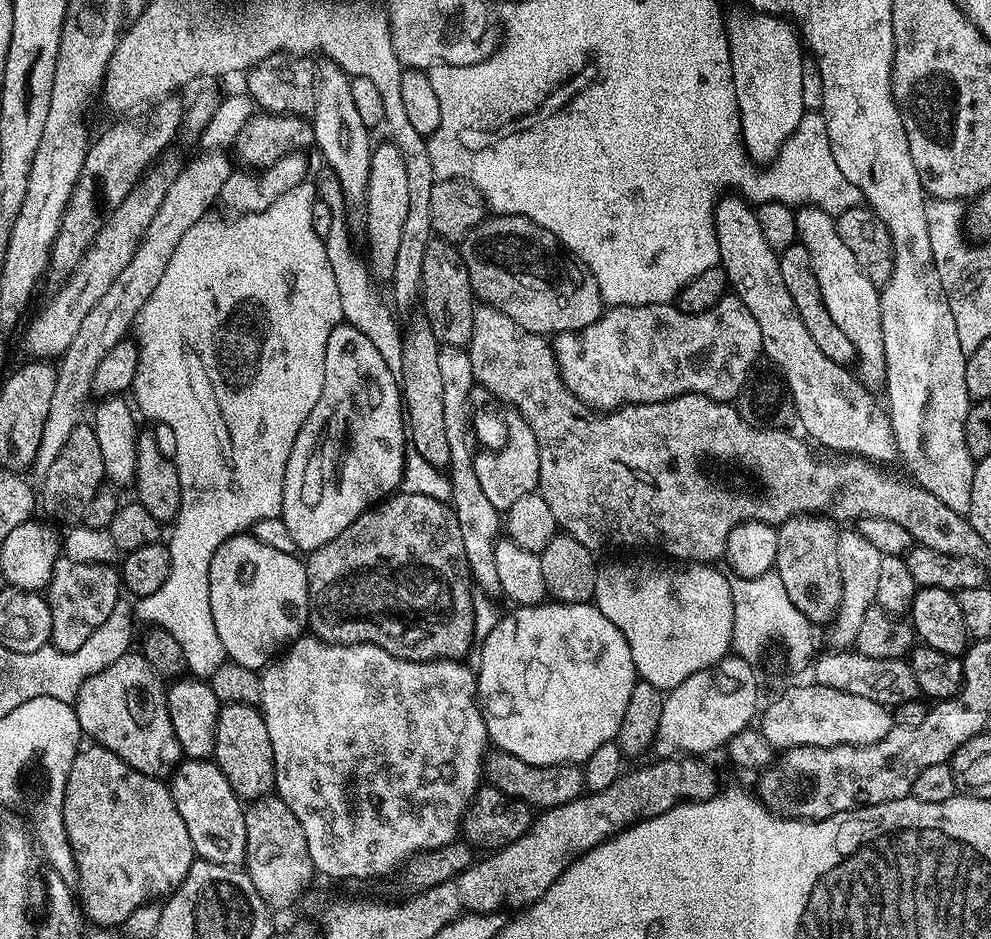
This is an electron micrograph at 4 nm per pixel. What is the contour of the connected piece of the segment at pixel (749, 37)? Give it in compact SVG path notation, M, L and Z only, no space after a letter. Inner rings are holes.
M743 11L729 15L726 20L734 90L740 111L740 135L744 137L744 151L749 160L768 166L804 117L802 70L806 52L797 29L787 19L784 21L783 15Z

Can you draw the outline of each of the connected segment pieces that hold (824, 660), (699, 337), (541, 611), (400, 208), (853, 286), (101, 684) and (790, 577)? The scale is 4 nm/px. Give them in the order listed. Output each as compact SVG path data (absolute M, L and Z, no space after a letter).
M824 650L815 657L811 672L811 679L815 683L830 686L830 690L858 694L858 698L870 698L870 702L878 702L885 706L915 700L918 696L916 679L907 659L866 658L866 654L855 650Z
M735 294L723 296L714 306L705 312L698 314L686 314L675 303L670 304L618 304L609 307L593 324L586 326L577 332L561 332L555 337L554 351L556 354L556 365L560 367L560 378L564 385L576 395L583 404L589 408L601 412L615 412L617 408L625 408L627 404L653 404L663 400L673 400L686 394L698 394L711 400L722 400L725 402L735 401L736 396L742 390L742 382L746 382L746 374L750 374L752 367L761 359L764 347L762 346L762 330L758 330L758 322L754 322L754 314L746 310L746 306Z
M545 602L543 604L529 604L516 606L511 609L509 616L504 616L488 632L484 645L480 648L480 668L476 672L476 695L479 707L482 709L484 727L488 730L488 740L499 751L508 752L514 758L518 758L527 764L574 764L588 760L598 746L613 743L622 726L622 714L626 714L626 706L630 703L630 690L634 690L637 682L634 658L630 658L630 646L610 622L610 618L603 616L595 606L595 603L586 604L562 604L559 602Z
M385 142L385 144L377 143L372 150L372 165L370 166L370 174L368 175L368 219L366 221L366 233L368 232L368 256L366 255L366 260L369 265L371 265L370 272L373 277L378 281L384 280L384 282L391 281L392 278L392 266L391 263L384 262L384 264L376 264L380 260L380 256L385 256L389 261L394 258L398 258L398 246L399 240L402 238L402 225L406 223L406 213L410 207L410 194L408 193L408 185L406 179L406 166L403 165L402 154L399 153L398 146L391 142Z
M800 206L795 209L795 214L798 243L806 246L806 250L810 253L810 266L814 266L814 274L818 278L818 290L822 290L822 302L826 302L826 310L830 310L830 318L834 318L834 323L842 329L842 334L846 334L846 338L850 338L850 342L854 342L855 375L865 388L883 389L886 378L886 354L882 342L882 310L877 285L872 284L870 278L866 278L866 274L858 266L858 262L854 262L854 254L850 254L846 242L842 242L842 238L838 234L836 216L833 213L815 206Z
M130 650L118 662L106 666L106 670L98 670L78 690L74 701L76 717L80 723L80 731L89 741L95 742L99 747L110 750L122 758L131 768L138 768L142 774L157 778L171 777L176 771L176 765L182 759L178 746L178 738L174 734L174 726L170 726L170 710L168 709L168 693L166 684L146 658L139 651Z
M824 514L792 516L778 528L778 554L775 571L786 586L790 600L813 626L827 625L836 616L842 602L842 578L838 566L838 542L841 529L837 521Z

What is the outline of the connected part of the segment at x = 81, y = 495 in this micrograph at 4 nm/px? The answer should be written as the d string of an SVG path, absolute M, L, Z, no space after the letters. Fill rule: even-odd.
M81 422L74 426L74 430L70 430L66 446L62 446L62 451L59 452L58 458L54 458L50 470L43 472L42 480L44 485L39 485L38 500L42 505L42 512L44 508L45 514L49 516L45 517L57 525L79 525L86 514L86 505L93 500L94 494L98 494L106 480L98 434L91 423Z

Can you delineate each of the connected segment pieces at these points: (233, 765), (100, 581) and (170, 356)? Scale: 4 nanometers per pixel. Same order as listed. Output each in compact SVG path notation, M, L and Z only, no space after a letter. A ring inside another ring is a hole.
M221 703L212 756L241 801L257 800L275 789L274 746L270 746L270 730L266 730L264 713L257 705Z
M61 558L52 571L46 599L50 606L51 647L73 652L86 643L86 638L90 638L106 618L110 618L110 610L122 599L120 573L112 564L87 564Z
M305 182L282 194L268 209L237 215L229 224L219 224L218 221L212 220L213 218L199 220L194 226L190 226L190 230L186 230L186 234L182 234L182 242L178 242L162 274L162 280L158 282L158 286L154 286L154 294L146 298L142 310L136 315L134 332L137 332L135 335L138 337L140 361L130 396L141 417L153 416L154 419L161 420L166 427L172 428L172 440L176 443L174 459L182 486L182 506L170 528L172 537L167 537L166 540L170 554L170 574L166 582L162 582L162 590L154 590L154 594L141 596L135 601L134 616L137 621L145 620L145 625L156 625L169 631L182 646L187 671L196 678L211 678L214 670L218 670L218 666L226 662L222 638L218 638L218 630L214 630L214 614L210 614L210 572L207 569L222 542L232 536L241 535L262 518L279 516L282 510L286 462L290 458L294 438L298 438L298 430L302 430L306 418L310 418L310 410L314 410L314 402L318 402L318 394L322 394L326 342L330 342L330 334L343 314L334 272L326 254L324 237L316 233L312 225L312 204L317 198L315 186L312 182Z

